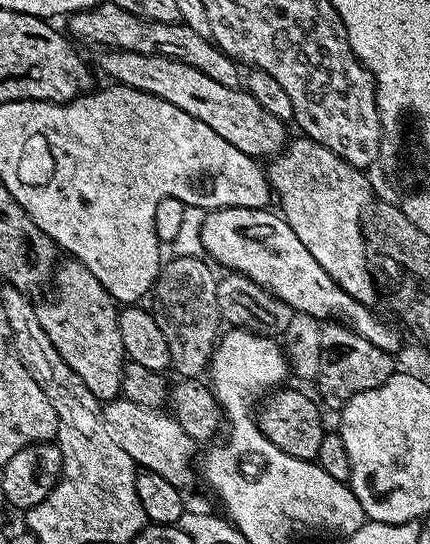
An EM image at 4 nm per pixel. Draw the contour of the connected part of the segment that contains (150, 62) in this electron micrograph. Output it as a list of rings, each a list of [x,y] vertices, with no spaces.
[[[105,50],[100,59],[100,67],[109,75],[109,80],[119,86],[138,89],[142,93],[150,93],[154,97],[162,97],[162,101],[170,101],[182,113],[190,113],[194,121],[202,121],[202,125],[210,125],[218,137],[223,137],[234,145],[234,149],[242,149],[242,153],[252,156],[257,161],[275,157],[284,150],[289,142],[290,134],[285,120],[268,113],[243,86],[231,87],[213,81],[194,69],[194,65],[186,65],[177,59],[146,53],[130,53],[129,51]]]

